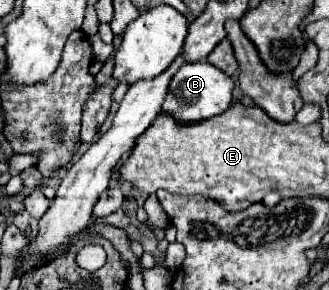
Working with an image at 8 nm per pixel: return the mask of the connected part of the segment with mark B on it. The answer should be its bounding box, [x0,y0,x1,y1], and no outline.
[162,62,234,122]

